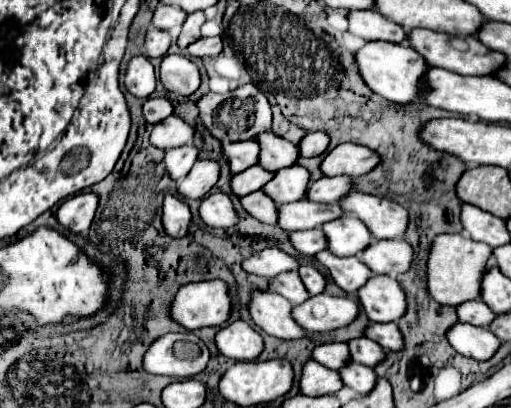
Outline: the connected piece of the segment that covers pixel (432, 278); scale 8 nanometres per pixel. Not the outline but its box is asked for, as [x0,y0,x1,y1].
[427,233,492,305]

